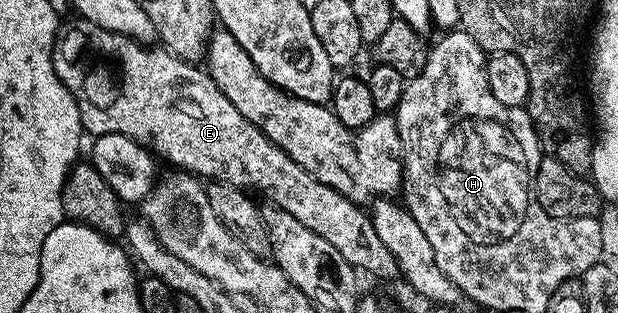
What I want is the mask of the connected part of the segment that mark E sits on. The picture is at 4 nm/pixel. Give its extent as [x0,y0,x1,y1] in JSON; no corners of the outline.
[53,18,398,279]

